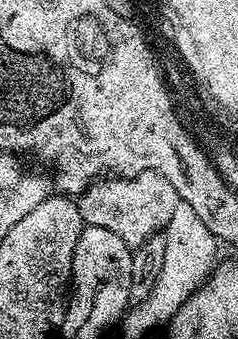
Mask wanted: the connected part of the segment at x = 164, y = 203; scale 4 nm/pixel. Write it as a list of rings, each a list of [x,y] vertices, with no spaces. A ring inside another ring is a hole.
[[[141,172],[138,176],[99,178],[77,197],[83,225],[100,226],[120,234],[132,250],[139,248],[152,234],[172,218],[178,205],[178,191],[168,178],[155,172]]]

